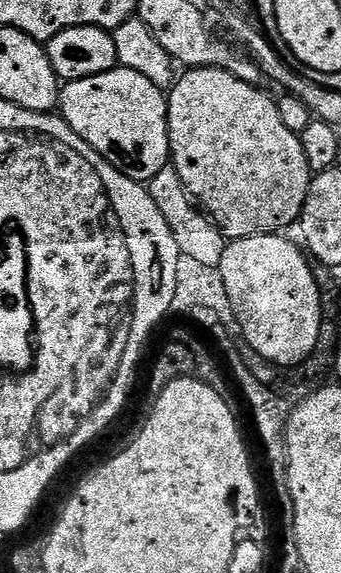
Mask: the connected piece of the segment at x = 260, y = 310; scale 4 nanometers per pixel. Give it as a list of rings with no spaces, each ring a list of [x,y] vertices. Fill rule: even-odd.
[[[278,232],[232,239],[219,267],[241,329],[240,337],[263,360],[282,368],[307,361],[321,339],[323,321],[321,290],[309,267],[310,259],[296,241],[285,237],[289,236]]]

